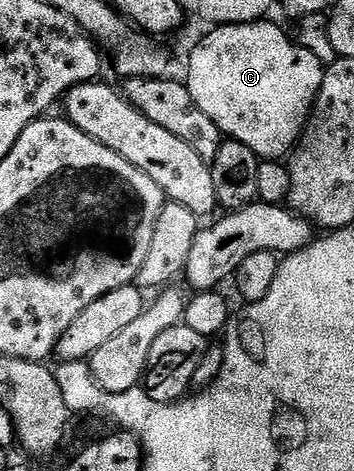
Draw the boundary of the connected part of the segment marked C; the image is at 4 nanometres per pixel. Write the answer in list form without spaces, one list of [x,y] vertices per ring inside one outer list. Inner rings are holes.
[[[266,23],[224,24],[210,30],[210,33],[195,46],[194,53],[190,56],[190,65],[186,68],[184,83],[186,89],[192,94],[192,102],[196,102],[196,106],[200,106],[200,110],[204,110],[204,114],[208,114],[208,118],[212,118],[212,122],[216,122],[216,126],[221,130],[223,137],[248,146],[248,150],[255,152],[262,160],[282,160],[301,141],[303,131],[310,119],[310,111],[314,109],[314,99],[317,98],[318,91],[322,85],[324,66],[320,62],[320,58],[316,58],[316,54],[311,54],[309,50],[304,50],[304,46],[300,46],[291,37],[289,40],[284,29],[277,28],[274,24]]]

